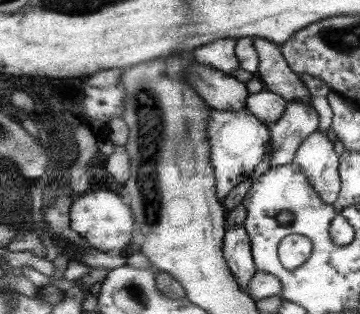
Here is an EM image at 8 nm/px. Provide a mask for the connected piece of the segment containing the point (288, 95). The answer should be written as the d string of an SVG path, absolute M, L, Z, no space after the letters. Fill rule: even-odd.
M263 37L252 39L254 49L259 55L256 77L264 85L264 89L280 95L287 102L304 100L311 104L313 95L299 75L294 73L289 63L285 61L281 46Z

